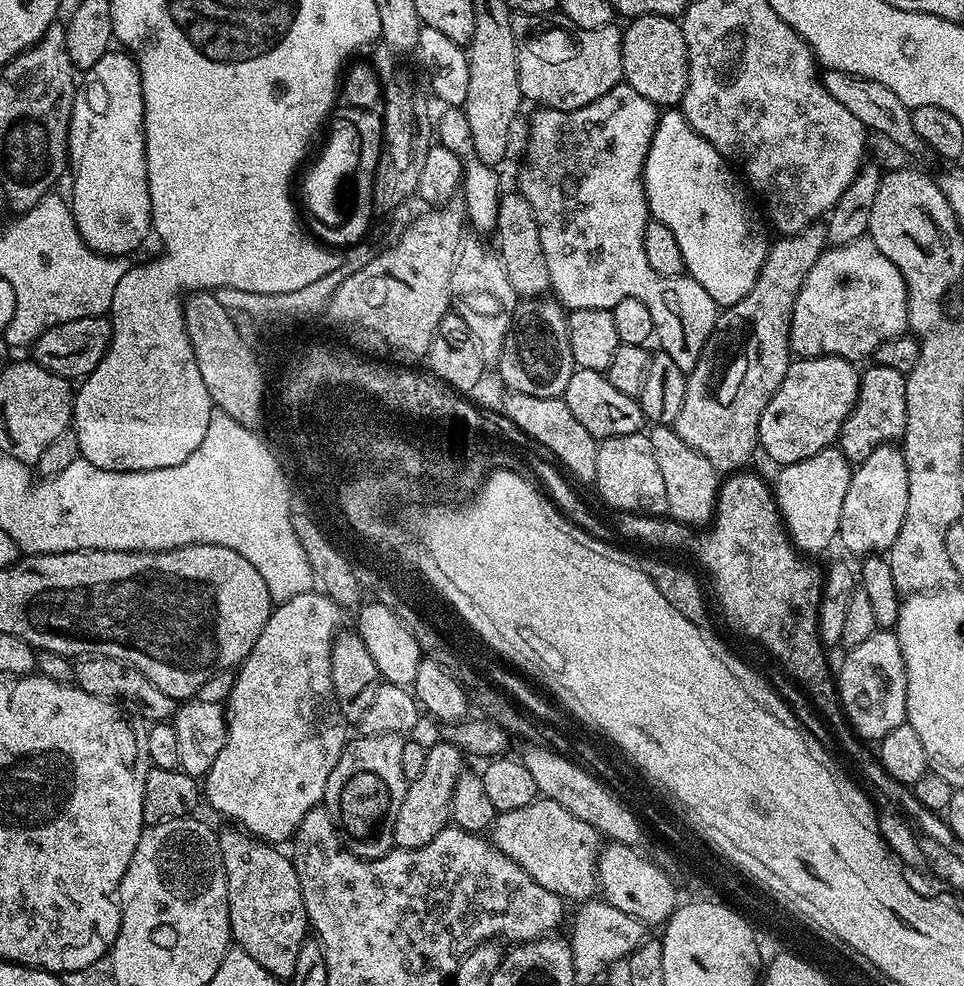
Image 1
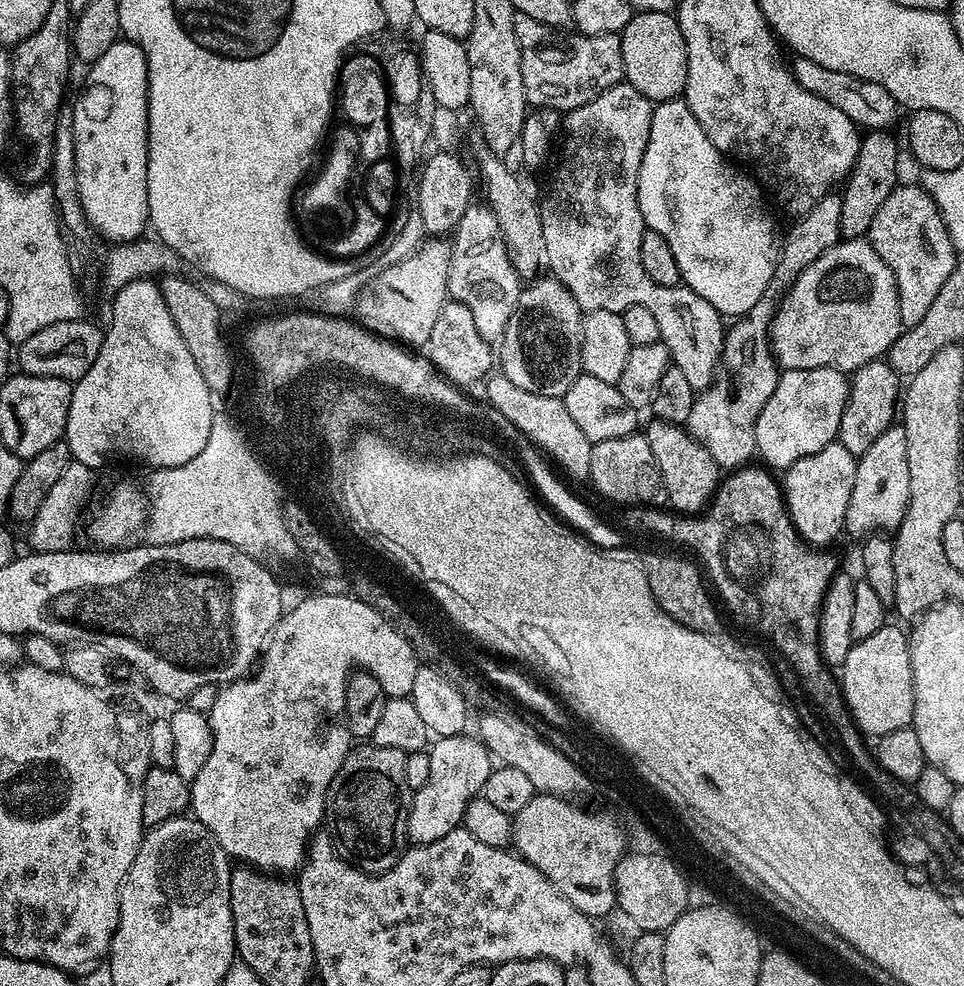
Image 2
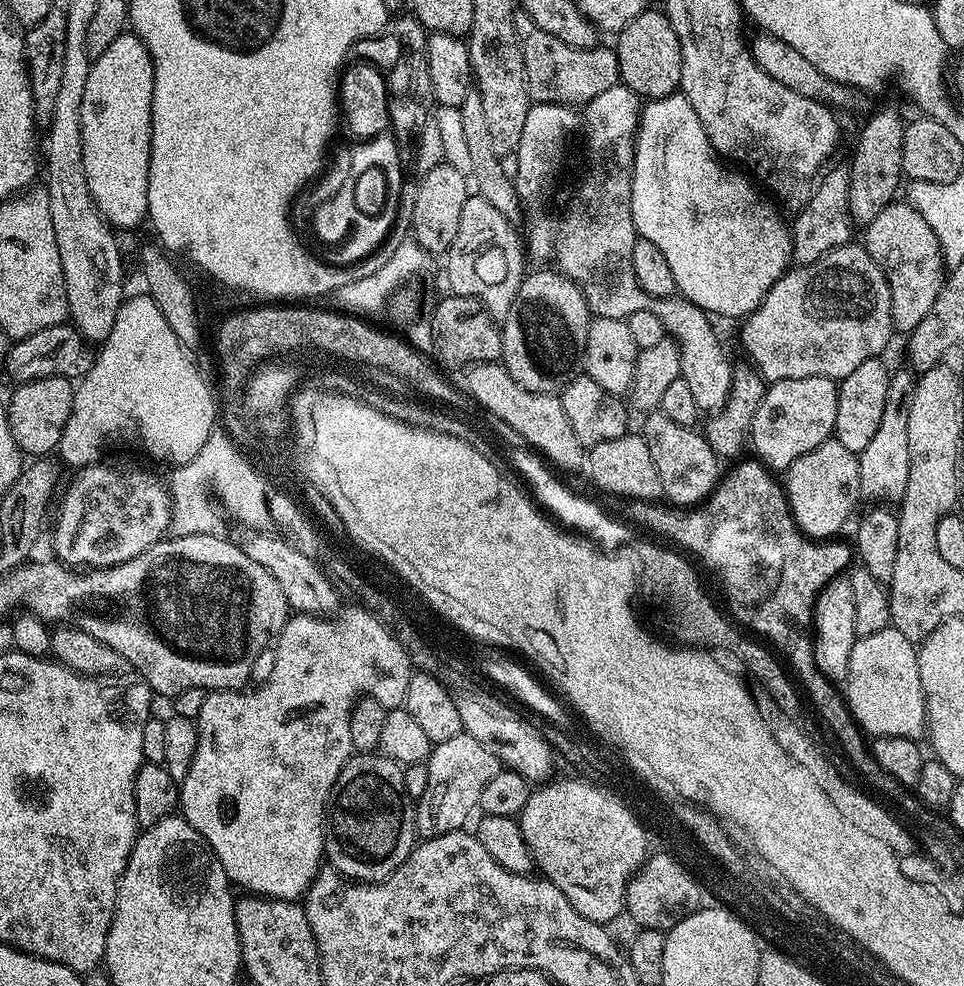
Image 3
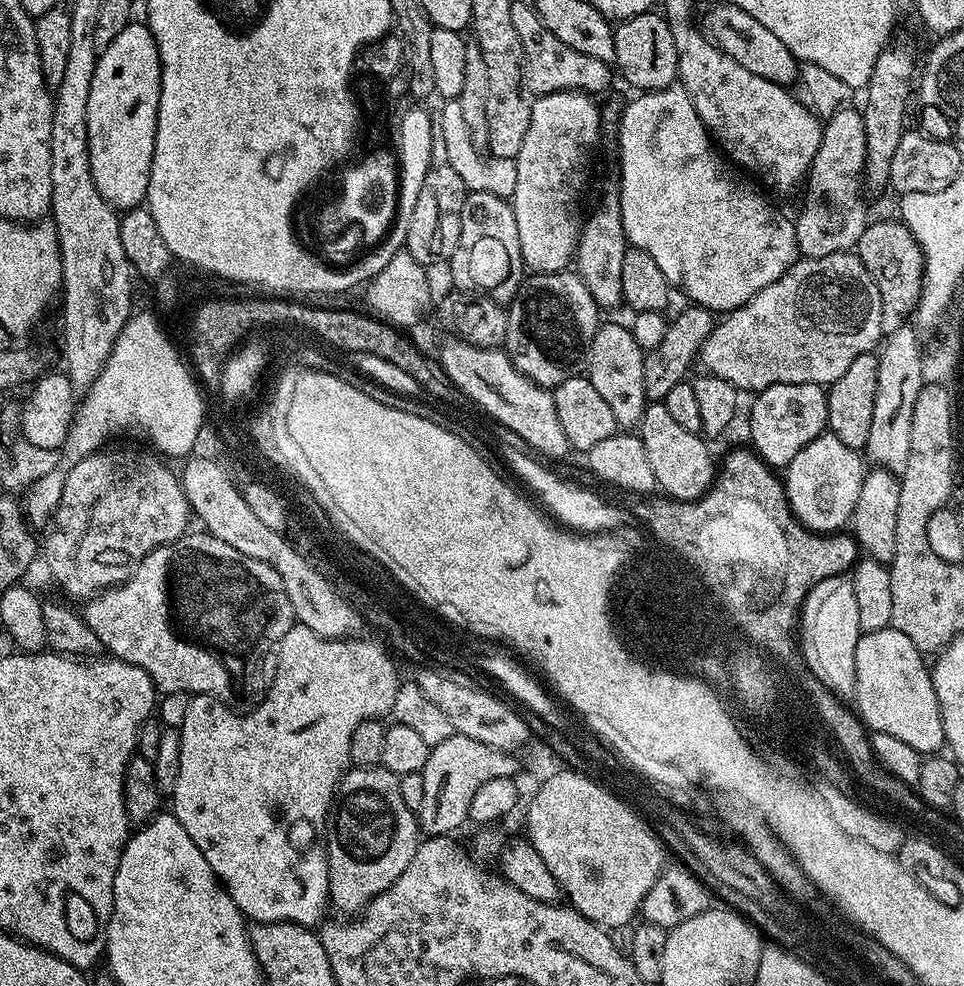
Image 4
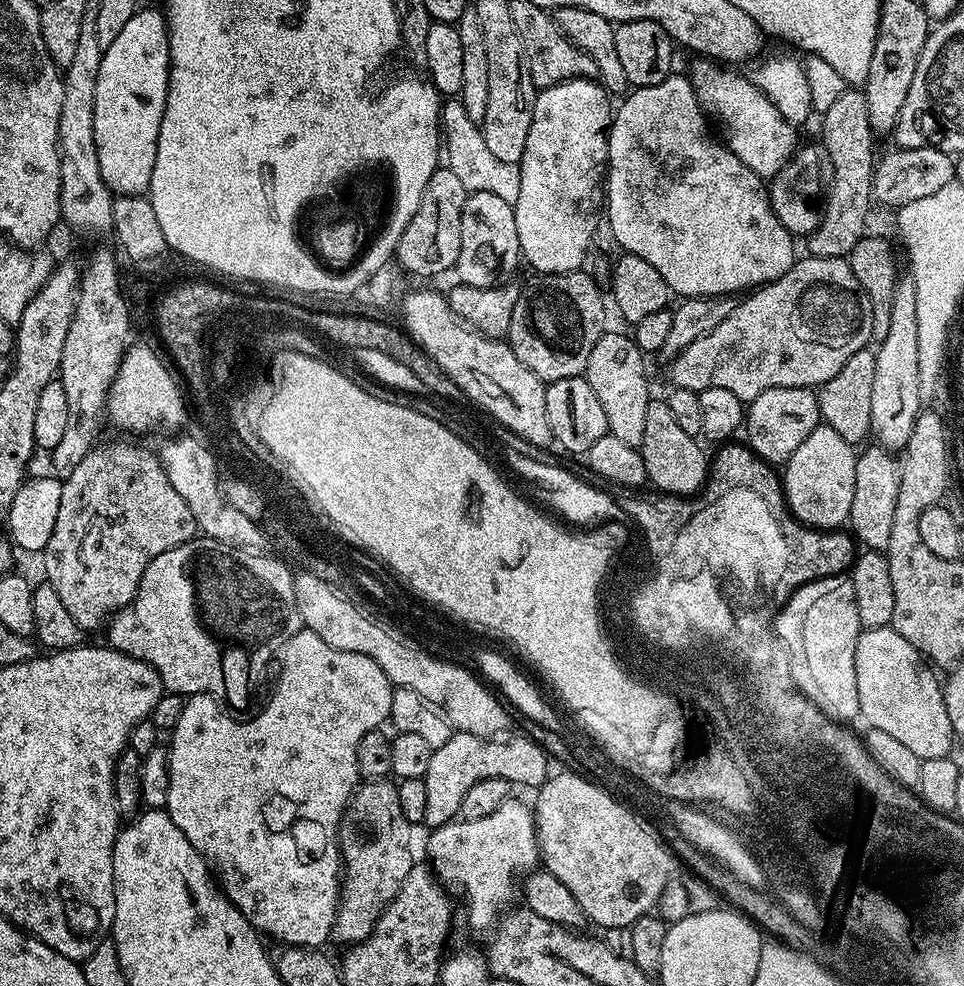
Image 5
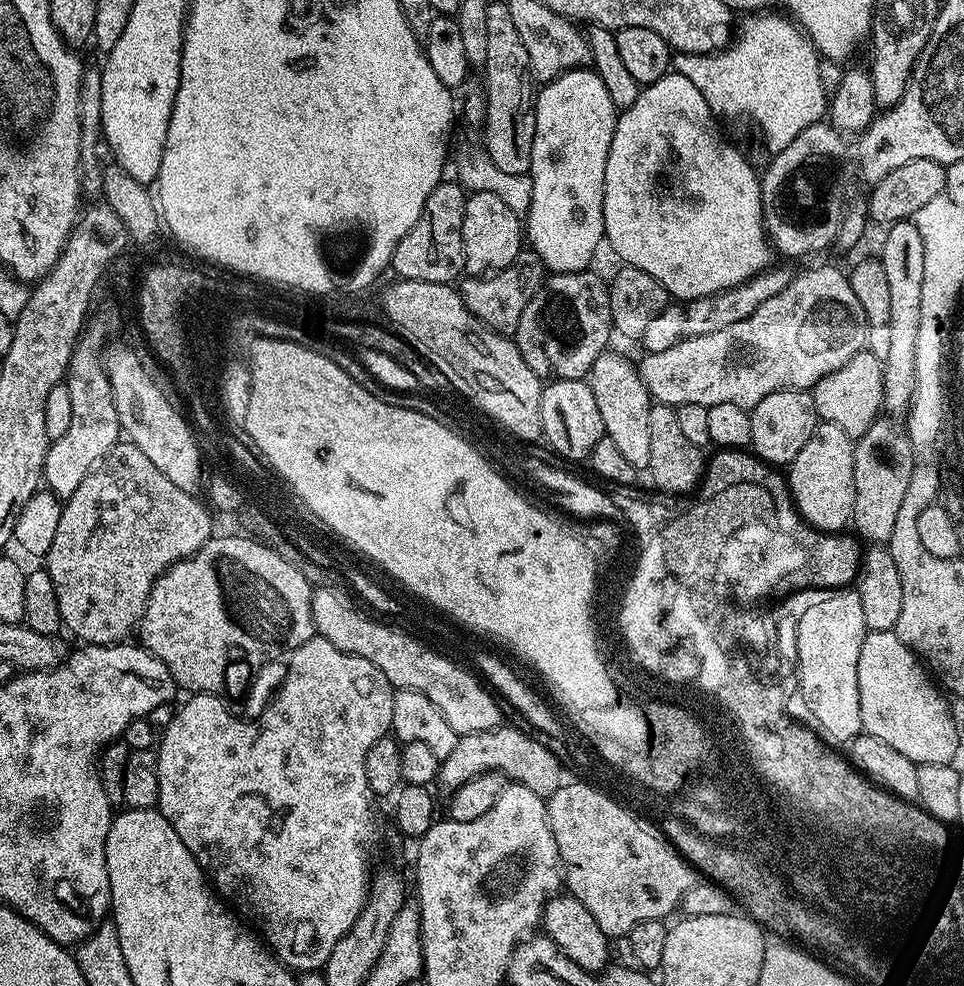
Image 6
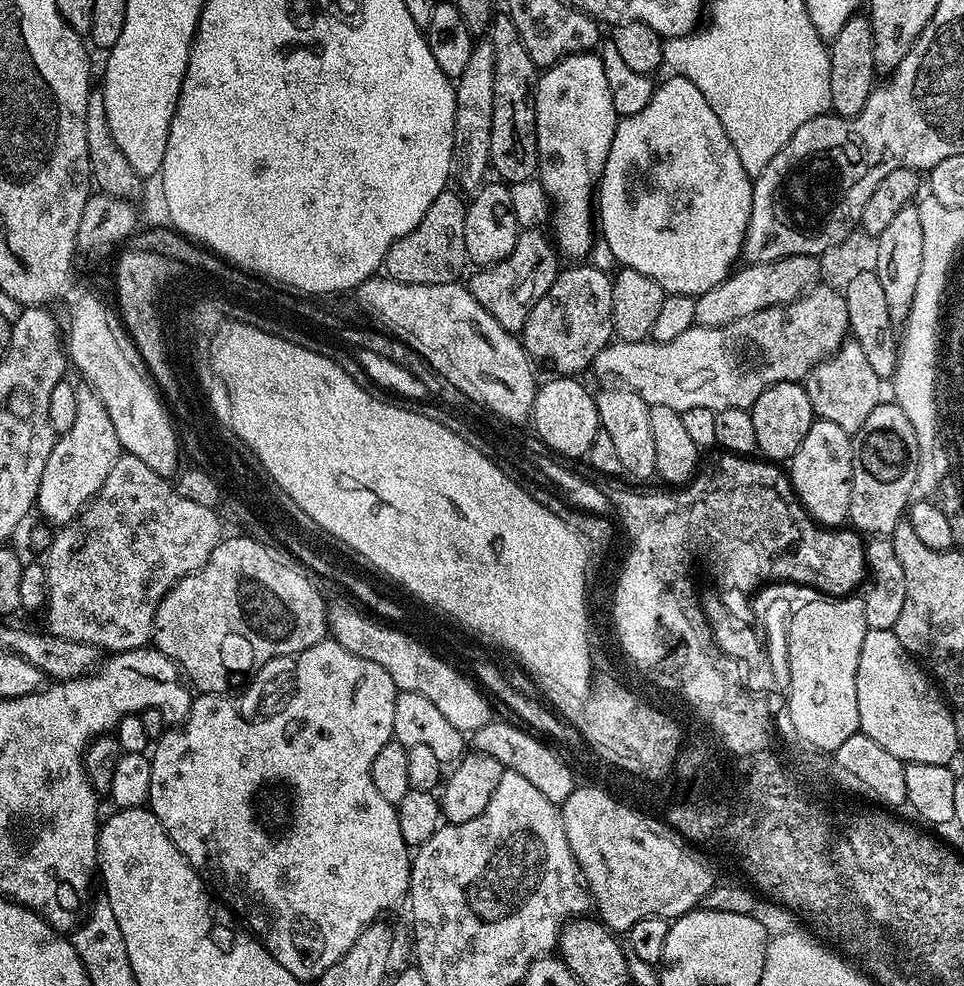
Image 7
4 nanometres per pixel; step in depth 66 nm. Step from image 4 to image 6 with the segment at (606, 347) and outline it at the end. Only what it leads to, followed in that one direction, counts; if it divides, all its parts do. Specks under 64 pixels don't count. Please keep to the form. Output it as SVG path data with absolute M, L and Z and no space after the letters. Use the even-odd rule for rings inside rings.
M606 350L596 359L586 379L592 387L594 402L598 402L598 411L602 413L604 435L618 445L630 466L644 470L650 462L650 410L654 401L642 382L637 365L612 351Z

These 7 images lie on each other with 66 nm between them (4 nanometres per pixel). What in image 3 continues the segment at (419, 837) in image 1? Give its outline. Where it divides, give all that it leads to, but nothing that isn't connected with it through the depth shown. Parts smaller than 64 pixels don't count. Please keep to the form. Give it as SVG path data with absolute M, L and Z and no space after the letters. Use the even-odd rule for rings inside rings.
M464 731L446 742L435 745L428 756L426 790L415 801L414 827L421 837L441 836L461 831L464 824L477 811L482 789L494 774L502 771L500 760L482 742L467 736Z

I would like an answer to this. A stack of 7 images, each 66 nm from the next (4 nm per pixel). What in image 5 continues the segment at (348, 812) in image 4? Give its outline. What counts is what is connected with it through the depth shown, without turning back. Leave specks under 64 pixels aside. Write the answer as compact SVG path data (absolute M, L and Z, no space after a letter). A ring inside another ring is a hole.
M370 780L361 783L353 792L344 817L340 820L340 859L342 883L340 906L336 910L336 927L331 939L345 940L348 946L361 944L376 930L376 924L388 904L396 897L406 874L410 874L414 826L402 814L398 803L396 784L388 780Z

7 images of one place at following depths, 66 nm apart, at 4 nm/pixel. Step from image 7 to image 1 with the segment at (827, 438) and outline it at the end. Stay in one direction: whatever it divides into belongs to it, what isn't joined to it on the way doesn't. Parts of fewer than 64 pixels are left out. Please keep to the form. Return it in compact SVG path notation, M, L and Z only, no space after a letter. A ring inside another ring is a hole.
M839 447L824 448L802 462L785 464L774 480L776 507L784 519L784 526L793 544L804 554L824 552L840 534L842 501L846 499L846 486L850 486L853 465Z

